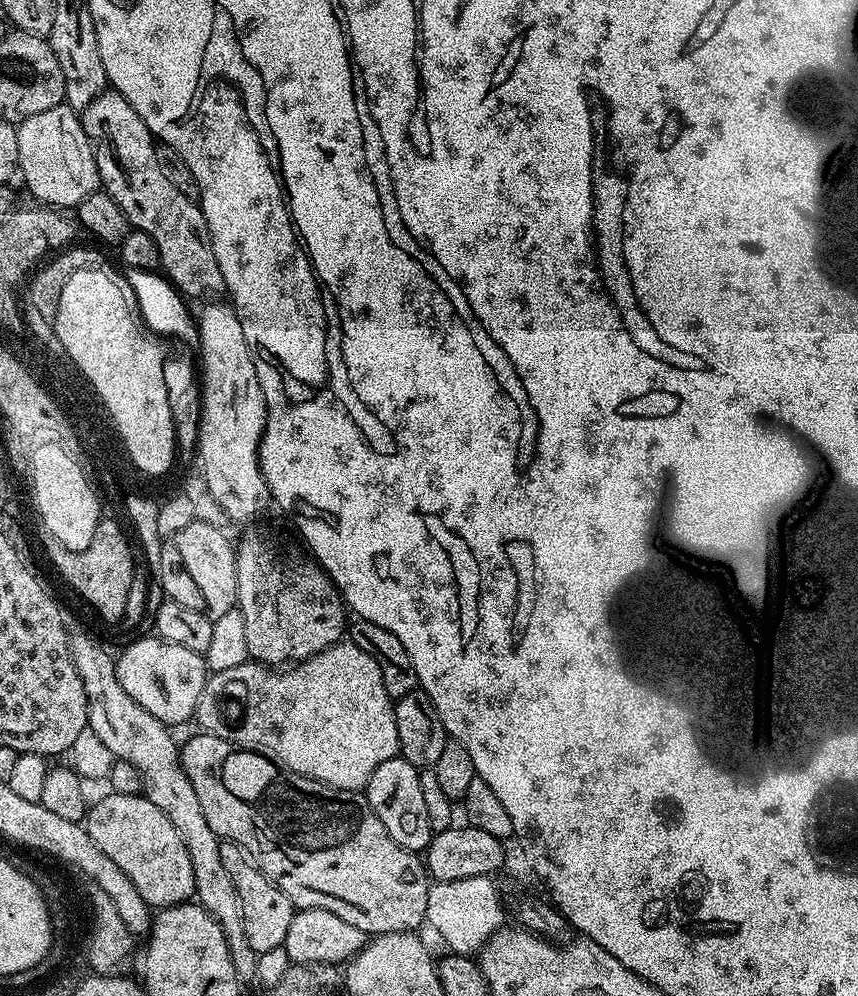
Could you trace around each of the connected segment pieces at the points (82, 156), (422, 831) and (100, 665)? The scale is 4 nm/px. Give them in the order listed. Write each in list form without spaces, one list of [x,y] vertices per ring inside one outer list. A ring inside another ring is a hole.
[[[67,103],[59,104],[54,110],[23,120],[16,133],[19,175],[24,175],[25,186],[41,200],[37,200],[41,205],[68,210],[64,208],[71,204],[79,206],[91,192],[97,191],[100,171],[96,168],[96,154],[77,109],[68,107]]]
[[[395,756],[382,762],[382,766],[378,766],[374,774],[370,774],[366,789],[368,804],[374,810],[374,814],[378,814],[378,822],[386,826],[386,834],[390,834],[390,838],[394,838],[398,846],[417,854],[427,849],[434,835],[430,818],[426,818],[420,774],[421,769],[406,762],[403,756]]]
[[[73,635],[72,661],[82,678],[82,686],[86,686],[86,702],[88,703],[88,727],[92,728],[110,754],[117,760],[130,762],[142,781],[143,795],[148,797],[166,818],[178,830],[182,842],[186,846],[186,854],[190,854],[190,866],[194,866],[195,899],[222,926],[226,934],[226,942],[230,946],[230,958],[241,978],[252,978],[256,975],[256,957],[258,953],[246,942],[246,934],[242,926],[242,902],[238,902],[238,890],[234,890],[234,881],[226,874],[226,866],[222,866],[220,853],[220,837],[210,830],[210,822],[206,822],[206,814],[202,814],[202,806],[198,802],[198,794],[194,794],[194,786],[180,764],[180,748],[170,738],[169,725],[162,723],[150,710],[142,710],[126,690],[122,690],[122,682],[116,677],[116,661],[113,653],[99,648],[88,636]]]

